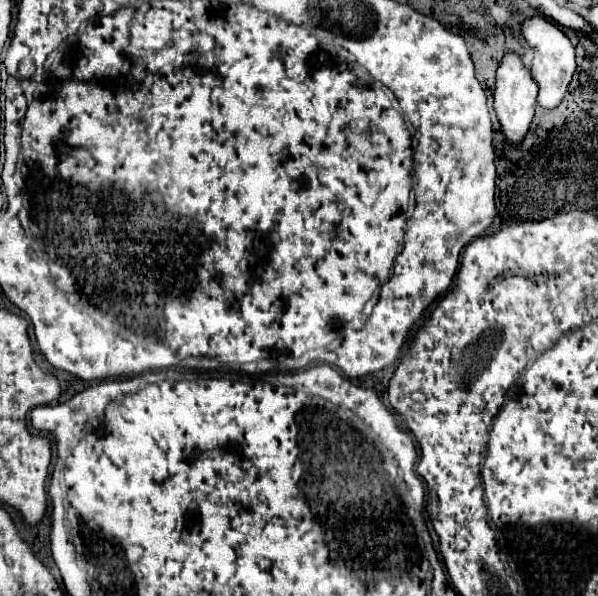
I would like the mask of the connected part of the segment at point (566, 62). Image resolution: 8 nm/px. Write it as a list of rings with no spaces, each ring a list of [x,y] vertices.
[[[532,17],[528,21],[524,21],[522,25],[522,33],[526,43],[534,49],[534,59],[532,59],[532,75],[540,85],[540,93],[538,93],[538,105],[544,109],[556,109],[566,91],[568,85],[572,81],[572,75],[576,71],[576,59],[574,59],[574,49],[570,39],[560,31],[560,27],[556,27],[554,23],[550,23],[548,19],[542,17]]]

